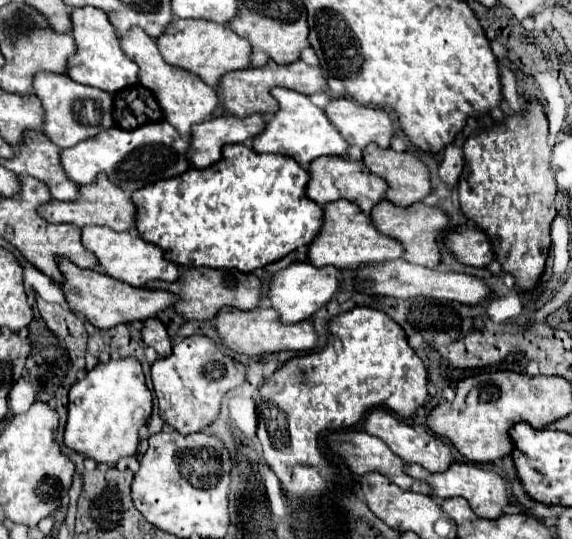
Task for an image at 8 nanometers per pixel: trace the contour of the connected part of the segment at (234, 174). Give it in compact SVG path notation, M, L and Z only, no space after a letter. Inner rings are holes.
M226 144L222 148L222 158L208 166L208 168L190 168L186 170L182 176L174 176L170 180L158 180L158 184L148 184L146 188L140 188L138 192L132 194L132 202L136 206L136 230L140 234L142 240L148 240L150 244L156 244L166 260L182 266L182 268L188 268L188 266L210 266L210 268L236 268L240 272L252 272L256 268L262 268L270 262L276 262L280 258L284 258L286 254L290 254L292 250L296 248L302 248L302 246L308 246L314 236L320 232L322 228L322 208L318 204L314 204L310 198L306 198L304 194L304 188L308 184L310 176L304 168L298 166L296 160L290 160L288 156L282 156L282 154L258 154L254 152L252 148L244 146L244 144Z

